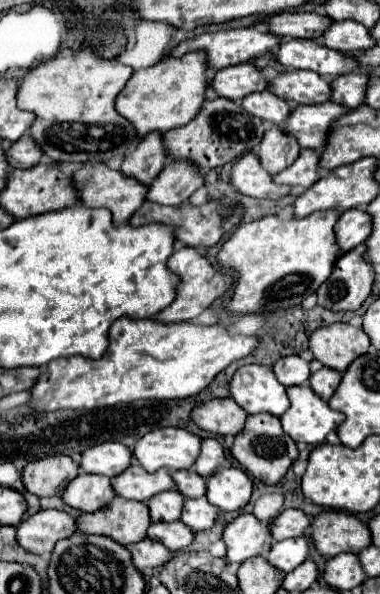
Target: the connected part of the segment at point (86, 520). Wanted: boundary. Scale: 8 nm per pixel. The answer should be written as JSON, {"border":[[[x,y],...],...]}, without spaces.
{"border":[[[121,496],[97,512],[81,514],[77,518],[77,528],[81,532],[109,536],[123,546],[143,540],[147,536],[149,524],[151,518],[147,504],[129,502]]]}

